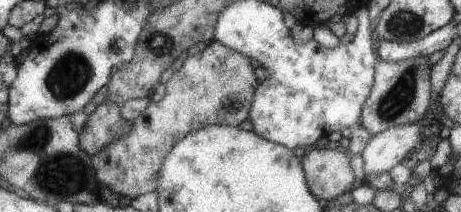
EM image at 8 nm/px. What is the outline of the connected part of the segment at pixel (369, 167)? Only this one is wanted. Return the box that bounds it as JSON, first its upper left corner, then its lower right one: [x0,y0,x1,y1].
[361,120,426,182]

